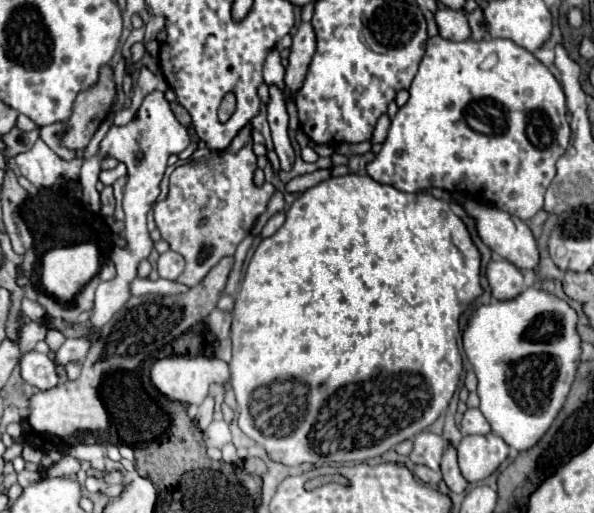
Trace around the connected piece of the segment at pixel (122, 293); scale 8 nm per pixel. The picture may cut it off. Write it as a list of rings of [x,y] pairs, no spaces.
[[[150,92],[140,110],[138,110],[138,118],[128,122],[126,126],[122,128],[116,128],[112,126],[110,132],[106,134],[106,138],[102,140],[100,144],[100,150],[96,156],[92,158],[86,158],[84,160],[84,166],[98,166],[100,160],[110,154],[114,156],[116,160],[124,162],[128,166],[128,184],[126,184],[126,190],[124,190],[124,212],[126,212],[126,228],[122,232],[122,238],[124,238],[124,246],[114,246],[112,254],[110,254],[110,260],[114,262],[116,266],[116,276],[108,282],[100,282],[98,290],[96,290],[96,306],[94,306],[94,316],[90,318],[90,330],[86,336],[80,336],[80,338],[74,338],[74,340],[66,340],[62,344],[62,348],[56,352],[56,364],[70,364],[70,362],[82,362],[86,358],[86,352],[90,350],[90,344],[92,344],[92,336],[96,332],[100,332],[100,328],[126,304],[126,300],[132,296],[130,294],[130,284],[132,280],[138,276],[138,264],[142,260],[146,260],[154,248],[152,240],[150,240],[150,234],[146,230],[146,212],[154,206],[154,200],[158,198],[158,184],[162,180],[162,174],[166,170],[166,160],[170,154],[180,154],[186,146],[190,144],[190,134],[184,126],[180,126],[180,122],[174,118],[172,110],[170,110],[170,104],[166,102],[164,94],[162,92]]]

